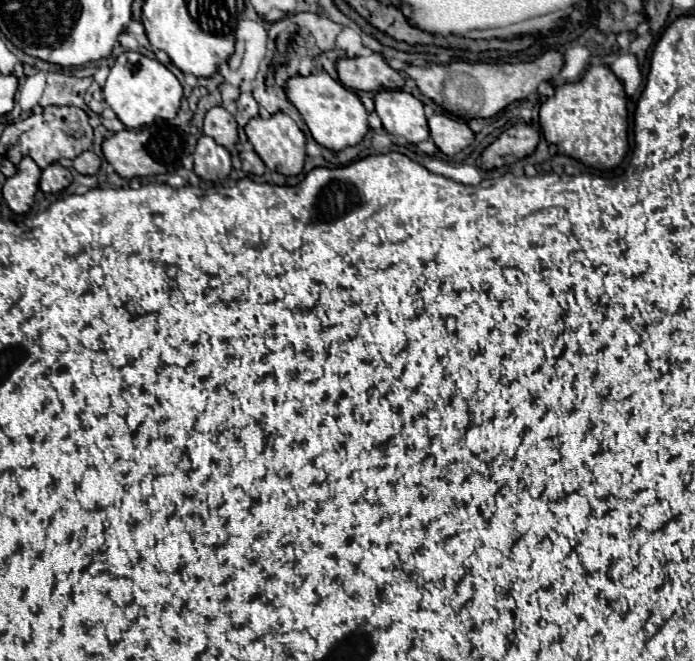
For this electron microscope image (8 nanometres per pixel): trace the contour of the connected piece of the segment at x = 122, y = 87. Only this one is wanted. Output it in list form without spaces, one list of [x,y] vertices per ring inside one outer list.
[[[123,52],[107,76],[103,98],[127,128],[141,128],[155,120],[173,120],[179,112],[183,88],[175,74],[161,62],[139,52]]]

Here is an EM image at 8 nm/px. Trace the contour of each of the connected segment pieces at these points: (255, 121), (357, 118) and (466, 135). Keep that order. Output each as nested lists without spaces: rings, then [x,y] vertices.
[[[277,112],[269,120],[265,120],[261,116],[251,118],[249,124],[245,126],[245,134],[269,170],[275,170],[283,176],[297,176],[303,170],[305,156],[307,156],[305,154],[305,136],[303,136],[301,128],[287,114]]]
[[[327,72],[311,74],[307,78],[297,76],[287,82],[287,96],[289,102],[299,110],[301,118],[309,126],[313,138],[317,144],[323,148],[329,148],[333,152],[341,152],[349,146],[357,146],[365,134],[369,132],[369,122],[367,122],[367,110],[361,104],[359,96],[345,88],[341,82],[333,80]]]
[[[433,114],[429,118],[429,130],[431,130],[431,140],[447,156],[459,154],[475,140],[475,134],[467,126],[467,122],[453,118],[449,114]]]

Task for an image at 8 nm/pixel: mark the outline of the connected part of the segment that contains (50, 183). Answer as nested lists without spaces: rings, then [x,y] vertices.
[[[59,162],[47,166],[41,174],[41,190],[45,194],[57,194],[61,190],[65,190],[71,184],[71,172],[67,168],[63,168]]]

